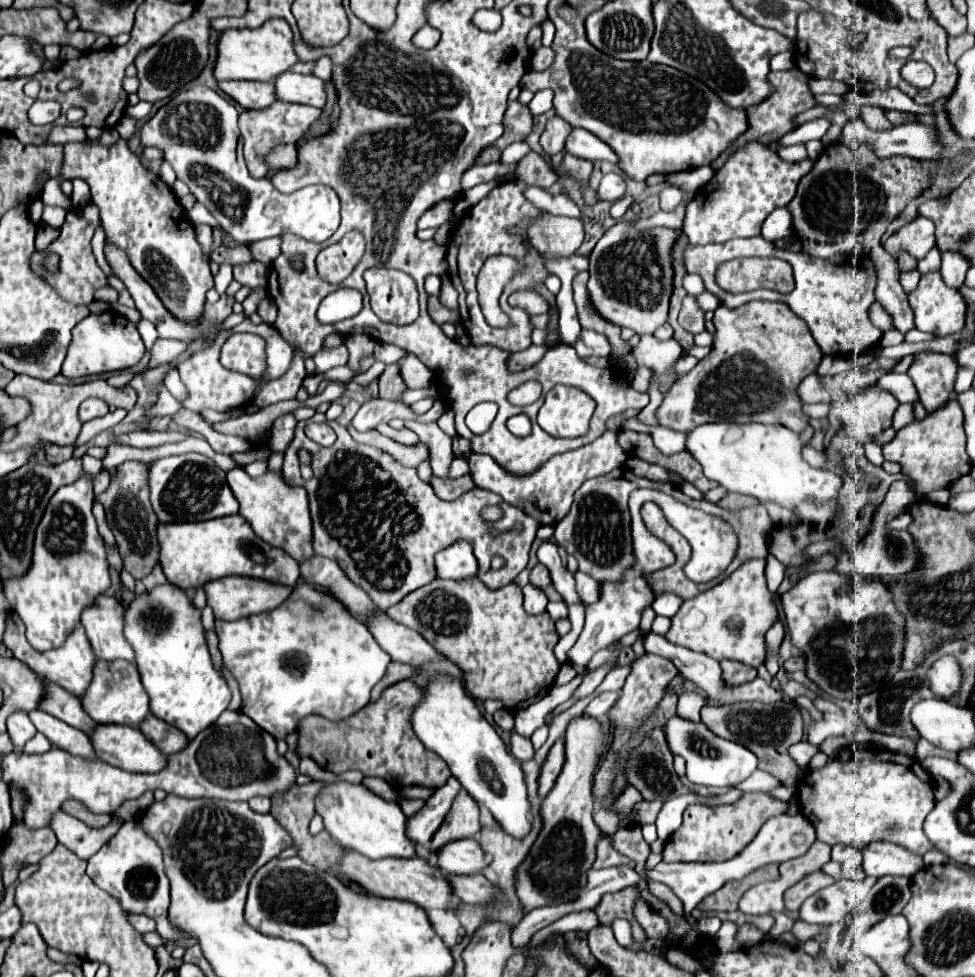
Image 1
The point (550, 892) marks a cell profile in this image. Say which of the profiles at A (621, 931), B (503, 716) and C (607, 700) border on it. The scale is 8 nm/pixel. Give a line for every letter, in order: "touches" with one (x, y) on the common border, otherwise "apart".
A: apart
B: apart
C: touches (591, 716)

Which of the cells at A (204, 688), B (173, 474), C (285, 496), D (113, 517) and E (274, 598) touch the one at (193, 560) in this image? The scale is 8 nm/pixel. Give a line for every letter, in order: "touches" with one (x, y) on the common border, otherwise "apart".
A: touches (177, 586)
B: touches (198, 520)
C: touches (266, 541)
D: touches (158, 544)
E: touches (248, 576)

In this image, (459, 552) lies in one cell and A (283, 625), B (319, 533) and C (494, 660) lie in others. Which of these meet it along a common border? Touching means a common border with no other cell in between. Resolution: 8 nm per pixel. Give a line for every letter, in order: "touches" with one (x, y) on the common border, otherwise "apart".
A: apart
B: touches (451, 544)
C: touches (455, 579)

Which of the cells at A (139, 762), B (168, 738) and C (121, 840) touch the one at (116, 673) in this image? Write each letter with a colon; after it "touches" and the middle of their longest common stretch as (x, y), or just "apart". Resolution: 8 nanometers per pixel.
A: touches (119, 724)
B: touches (142, 720)
C: apart

